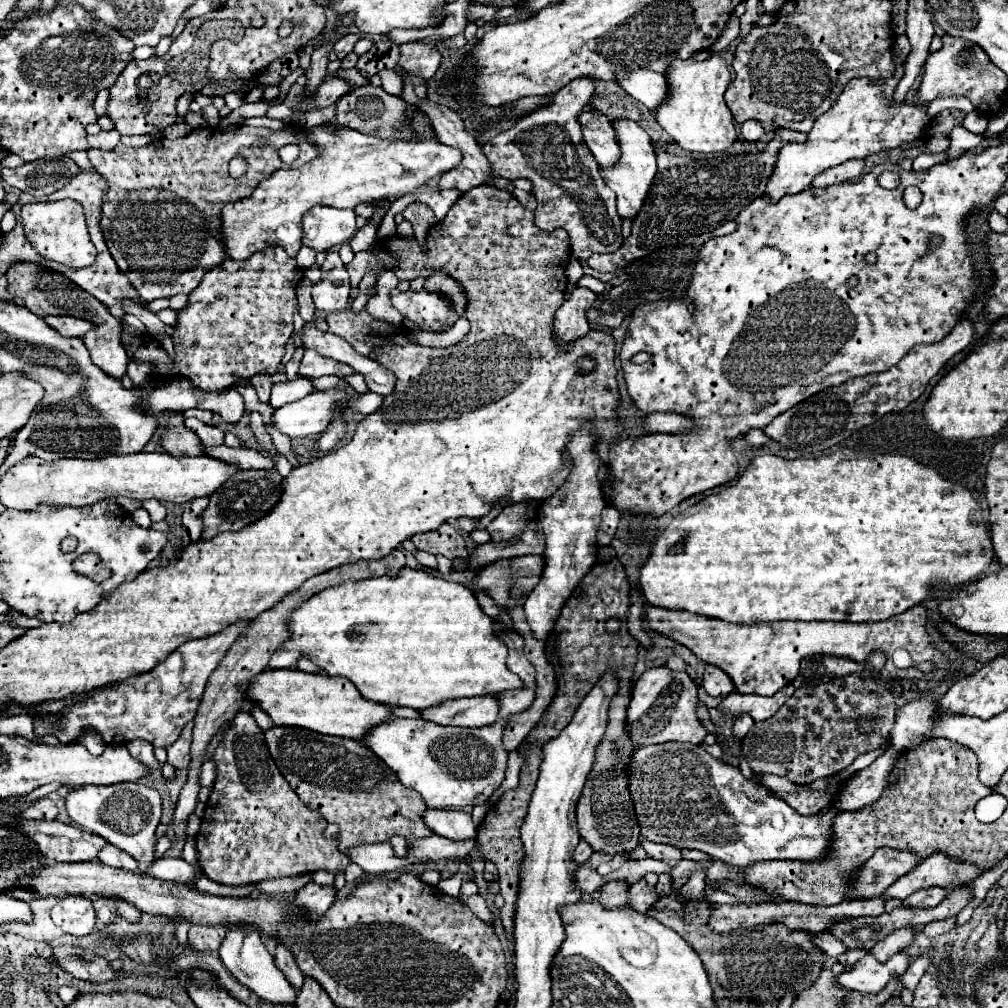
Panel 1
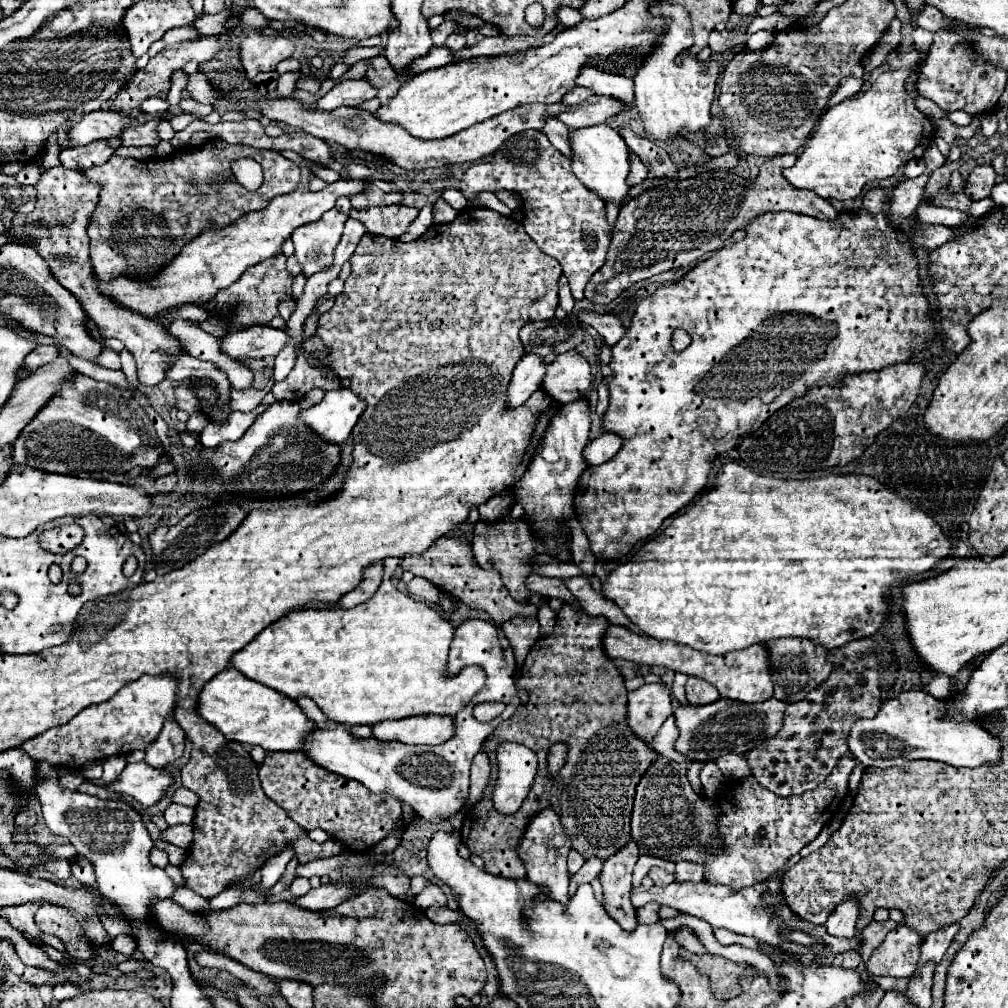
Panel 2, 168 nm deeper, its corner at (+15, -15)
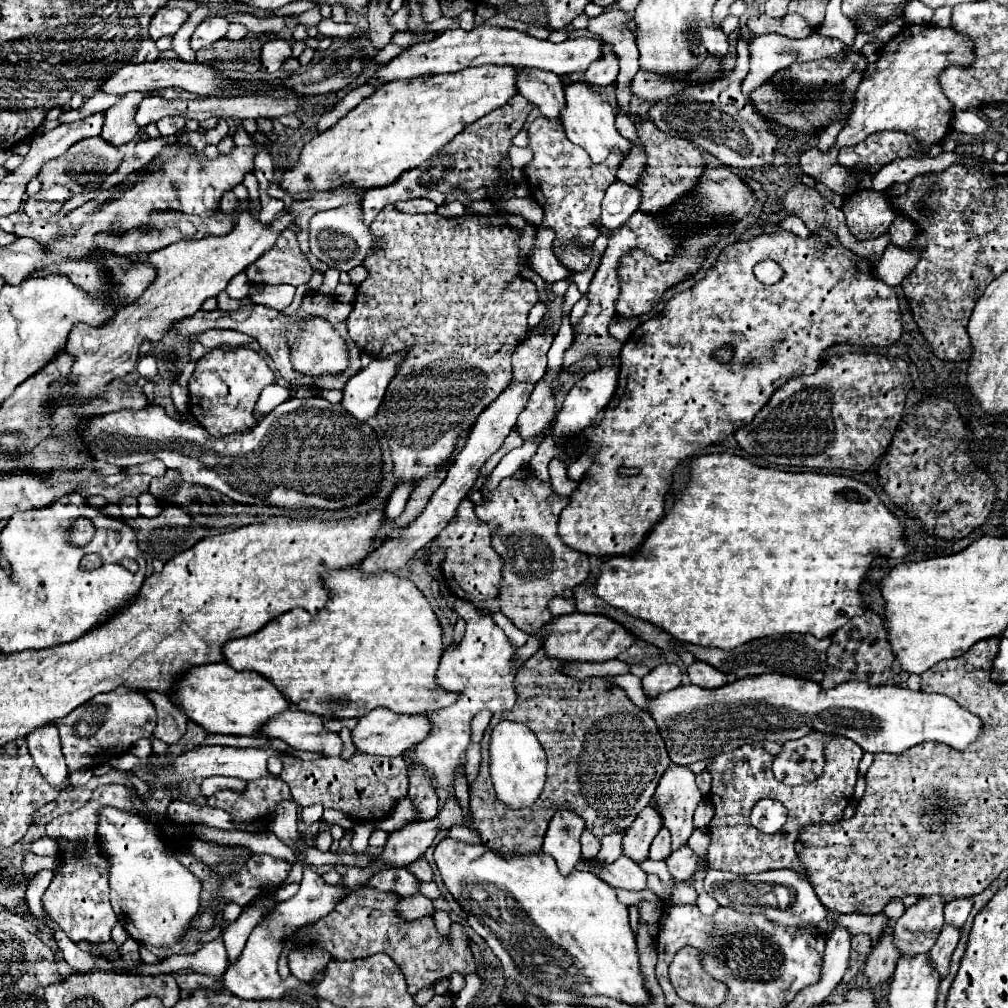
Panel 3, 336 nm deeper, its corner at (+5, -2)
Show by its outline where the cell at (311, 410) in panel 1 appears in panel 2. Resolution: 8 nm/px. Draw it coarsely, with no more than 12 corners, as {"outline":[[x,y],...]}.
{"outline":[[349,388],[327,392],[299,420],[319,438],[341,444],[365,404]]}

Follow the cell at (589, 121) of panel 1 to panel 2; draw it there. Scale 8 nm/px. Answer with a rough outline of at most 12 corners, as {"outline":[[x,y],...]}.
{"outline":[[547,120],[543,132],[567,158],[573,158],[569,128]]}

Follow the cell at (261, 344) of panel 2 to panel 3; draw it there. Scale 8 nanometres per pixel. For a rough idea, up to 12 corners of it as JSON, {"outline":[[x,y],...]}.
{"outline":[[211,329],[195,337],[205,349],[239,347],[253,339],[229,331]]}

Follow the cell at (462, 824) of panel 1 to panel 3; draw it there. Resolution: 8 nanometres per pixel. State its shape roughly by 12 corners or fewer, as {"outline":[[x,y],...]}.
{"outline":[[445,837],[501,999],[647,1005],[629,907],[543,851]]}

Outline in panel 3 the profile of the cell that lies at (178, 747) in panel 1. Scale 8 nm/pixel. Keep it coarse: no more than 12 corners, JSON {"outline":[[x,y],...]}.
{"outline":[[145,691],[155,705],[153,735],[167,745],[187,729],[185,713],[165,693]]}

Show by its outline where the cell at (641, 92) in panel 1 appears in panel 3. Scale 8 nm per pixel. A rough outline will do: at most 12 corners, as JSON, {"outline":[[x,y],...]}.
{"outline":[[475,25],[413,45],[377,73],[393,79],[493,63],[585,71],[601,41],[535,39]]}

